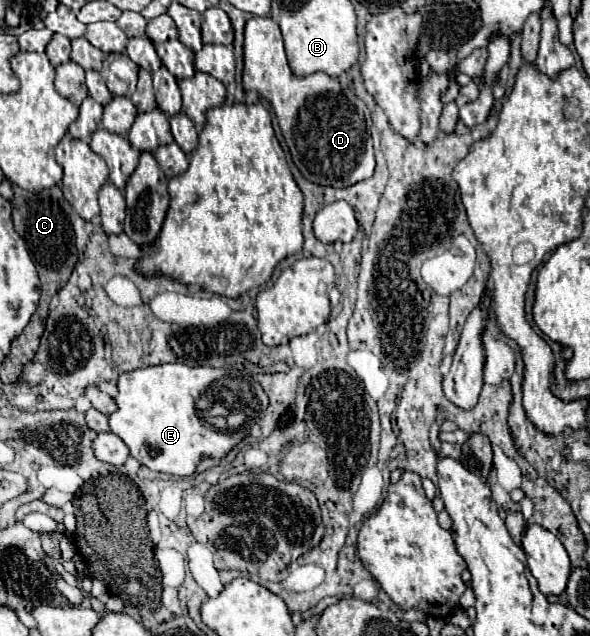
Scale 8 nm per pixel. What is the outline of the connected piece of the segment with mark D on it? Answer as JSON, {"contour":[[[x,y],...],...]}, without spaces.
{"contour":[[[251,17],[245,25],[245,69],[243,69],[243,87],[245,91],[257,91],[263,99],[267,99],[275,111],[275,117],[281,127],[281,135],[289,147],[293,163],[297,169],[315,185],[331,185],[331,187],[347,187],[355,185],[363,179],[369,179],[375,173],[375,153],[369,125],[369,109],[363,101],[347,101],[343,87],[337,79],[315,73],[307,77],[295,77],[287,65],[283,37],[279,25],[271,17]]]}

